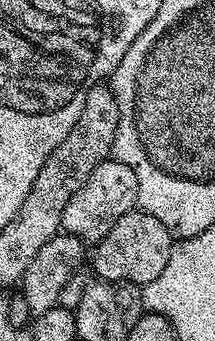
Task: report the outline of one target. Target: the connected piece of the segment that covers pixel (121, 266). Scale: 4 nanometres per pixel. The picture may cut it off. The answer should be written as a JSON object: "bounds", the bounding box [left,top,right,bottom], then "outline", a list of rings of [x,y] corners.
{"bounds":[90,210,174,286],"outline":[[[133,210],[122,214],[122,218],[118,218],[118,222],[114,222],[110,234],[106,234],[106,238],[102,238],[99,244],[95,245],[93,254],[90,256],[90,264],[92,260],[92,268],[95,279],[105,280],[106,282],[114,282],[115,284],[135,284],[143,286],[154,282],[154,278],[158,278],[158,274],[162,274],[162,269],[166,267],[166,261],[170,258],[170,250],[174,243],[174,238],[166,230],[166,226],[162,226],[162,222],[158,222],[158,218],[154,218],[149,212],[143,210]]]}

